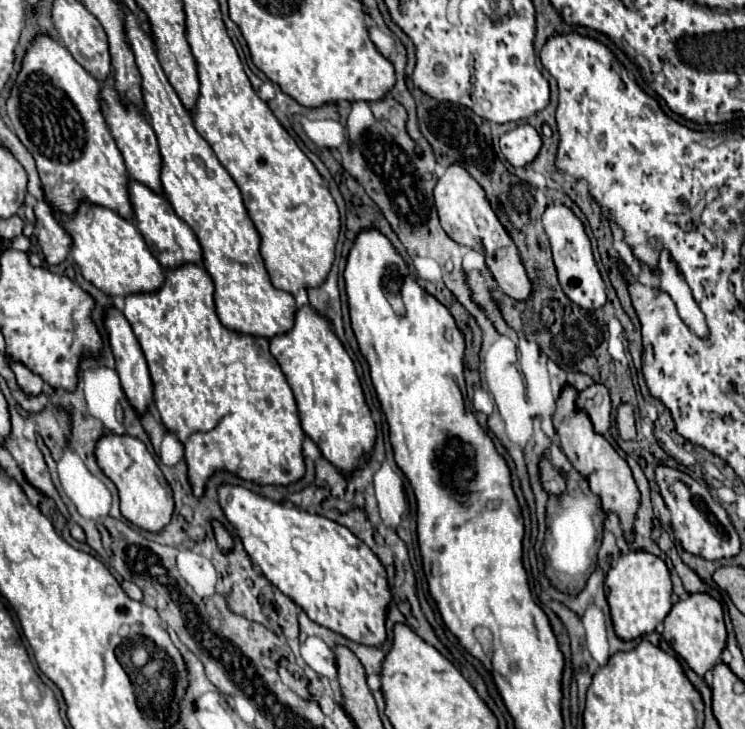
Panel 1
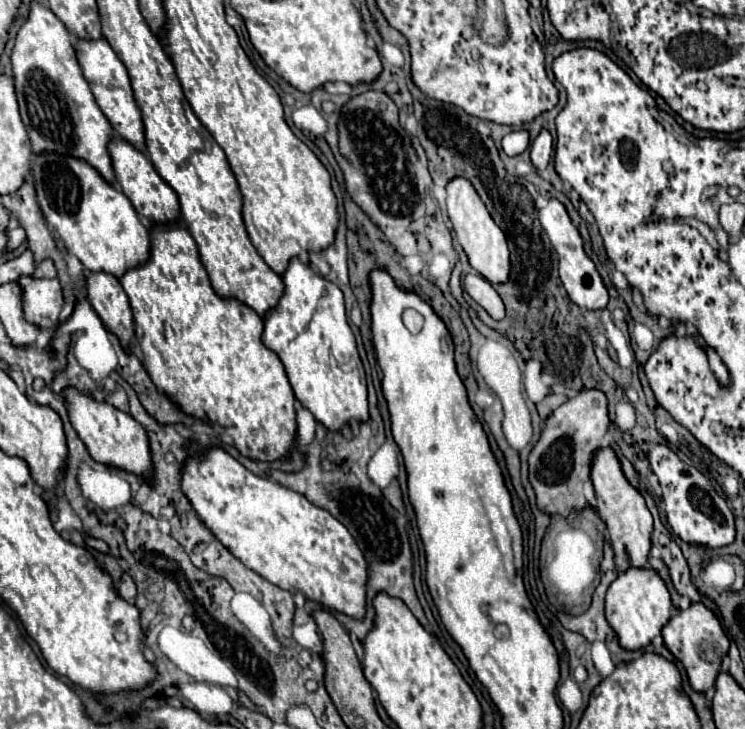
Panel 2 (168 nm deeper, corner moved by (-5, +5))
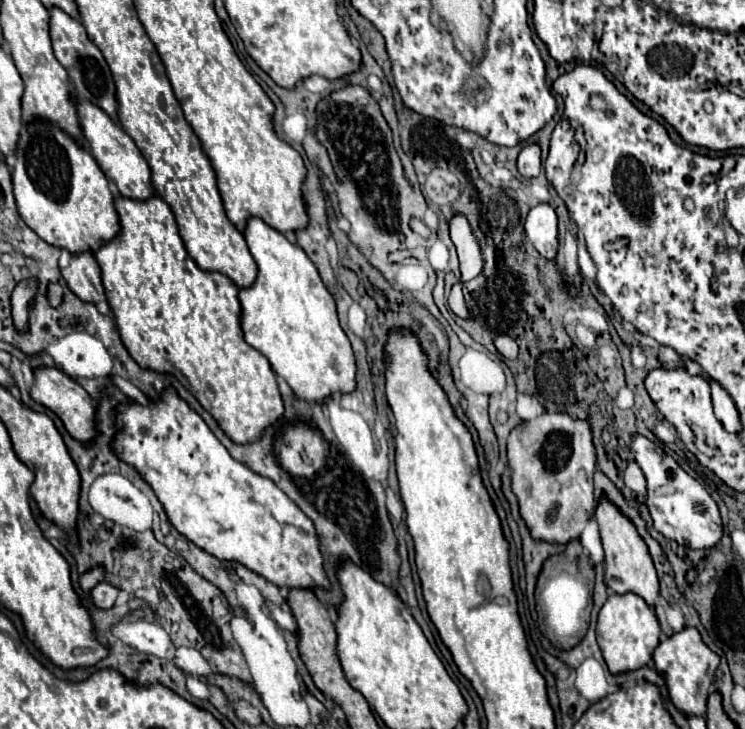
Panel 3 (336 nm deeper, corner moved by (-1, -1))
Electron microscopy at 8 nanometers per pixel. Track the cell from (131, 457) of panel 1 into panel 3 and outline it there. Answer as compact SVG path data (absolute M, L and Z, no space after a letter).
M39 366L33 370L33 388L31 388L31 398L49 410L53 410L65 424L67 432L79 440L79 442L91 442L95 438L95 406L91 402L91 396L71 378L67 376L61 368L49 368L49 366Z

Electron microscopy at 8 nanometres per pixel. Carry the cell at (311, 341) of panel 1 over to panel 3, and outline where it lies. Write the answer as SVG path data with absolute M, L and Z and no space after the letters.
M251 216L243 236L257 262L255 282L249 288L241 288L237 296L245 342L271 362L271 368L285 378L301 400L319 402L335 394L351 392L355 388L355 358L339 326L335 300L325 288L315 264L301 246L293 244L261 218Z

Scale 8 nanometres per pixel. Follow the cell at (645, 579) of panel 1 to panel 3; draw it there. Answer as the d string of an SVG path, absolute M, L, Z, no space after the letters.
M613 594L607 598L607 602L599 612L597 644L603 652L603 658L611 674L623 674L647 666L653 656L653 650L659 644L659 636L661 628L657 624L653 608L649 608L647 602L635 594L623 594L623 596Z

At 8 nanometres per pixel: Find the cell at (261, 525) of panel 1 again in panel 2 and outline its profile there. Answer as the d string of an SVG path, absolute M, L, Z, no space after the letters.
M211 448L203 456L191 458L183 466L181 490L215 538L219 538L245 566L251 566L251 570L255 570L259 576L291 594L303 592L307 600L313 600L323 608L337 610L353 620L365 618L369 562L349 530L327 510L317 508L303 494L297 494L273 482L271 478L255 476L221 448Z

